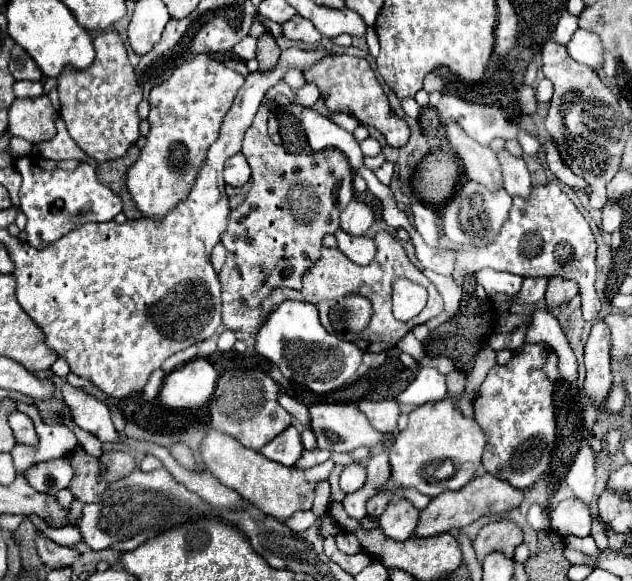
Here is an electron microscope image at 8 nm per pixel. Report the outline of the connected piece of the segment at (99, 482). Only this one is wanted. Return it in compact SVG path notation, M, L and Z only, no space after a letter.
M82 445L74 447L68 455L74 477L68 485L74 499L82 503L100 501L104 489L118 479L128 477L136 469L136 461L126 451L102 451L102 457L88 455Z

